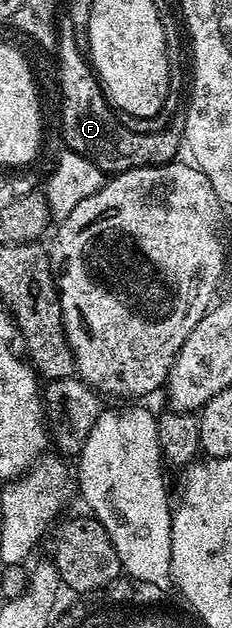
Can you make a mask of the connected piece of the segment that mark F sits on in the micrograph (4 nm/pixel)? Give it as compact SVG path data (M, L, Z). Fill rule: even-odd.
M66 16L60 17L58 19L57 83L62 98L62 145L75 154L85 156L85 160L97 164L97 168L101 168L107 176L124 174L133 168L163 166L167 162L176 161L180 157L179 149L182 151L185 146L183 118L172 117L163 130L153 132L143 132L139 128L130 130L125 123L119 122L120 115L107 101L105 90L100 85L100 75L92 70L88 55L81 45L80 35L78 38L75 34L78 34L77 27Z

